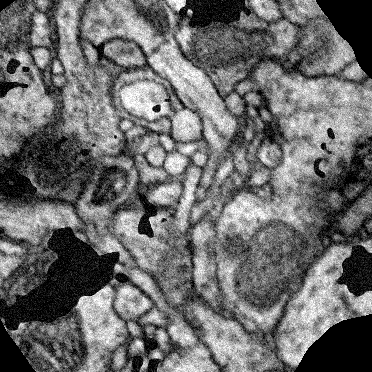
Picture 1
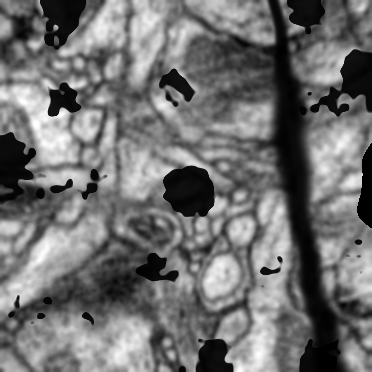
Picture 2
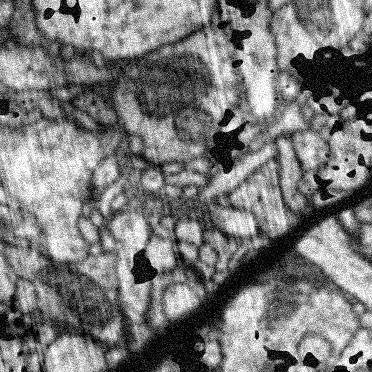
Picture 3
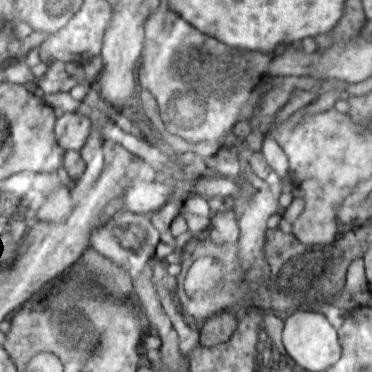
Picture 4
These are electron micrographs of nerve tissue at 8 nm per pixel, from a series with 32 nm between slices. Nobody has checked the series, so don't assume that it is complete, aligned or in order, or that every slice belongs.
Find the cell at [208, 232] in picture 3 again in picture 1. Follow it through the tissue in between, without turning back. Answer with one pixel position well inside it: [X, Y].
[150, 173]

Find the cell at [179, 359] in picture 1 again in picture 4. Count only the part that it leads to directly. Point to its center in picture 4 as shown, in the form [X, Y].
[82, 39]

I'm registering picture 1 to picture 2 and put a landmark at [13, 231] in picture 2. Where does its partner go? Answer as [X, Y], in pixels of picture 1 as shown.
[8, 260]

